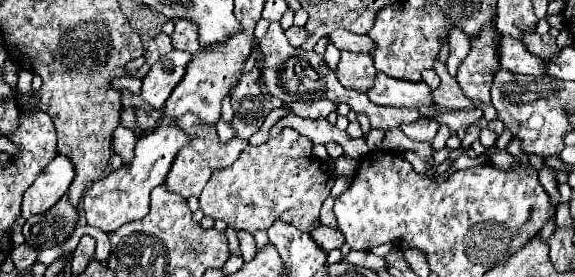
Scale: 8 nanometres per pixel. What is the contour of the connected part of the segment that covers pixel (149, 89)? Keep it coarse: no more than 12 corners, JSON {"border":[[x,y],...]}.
{"border":[[173,50],[143,78],[143,100],[161,110],[185,74],[189,52]]}

